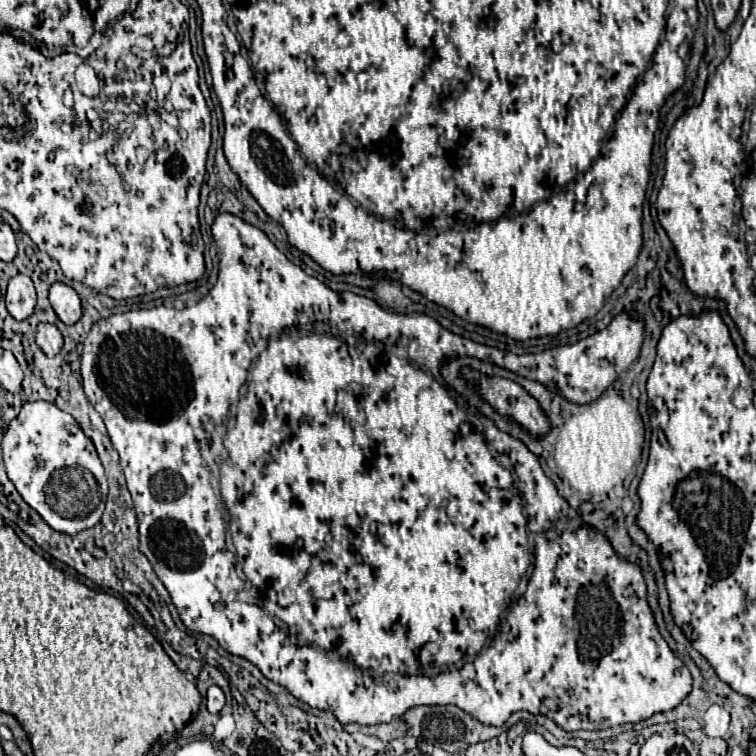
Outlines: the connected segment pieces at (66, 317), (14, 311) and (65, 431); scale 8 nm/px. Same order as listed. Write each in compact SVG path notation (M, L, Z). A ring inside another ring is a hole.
M56 282L50 286L50 304L64 324L76 324L82 318L80 296L68 284Z
M16 274L6 292L6 308L16 320L26 320L36 306L36 292L30 276Z
M24 402L20 414L8 424L8 430L2 438L2 452L8 478L16 486L18 494L48 522L48 526L64 534L76 534L100 522L108 494L104 468L92 440L82 432L80 426L76 428L76 420L70 414L56 408L52 402Z

